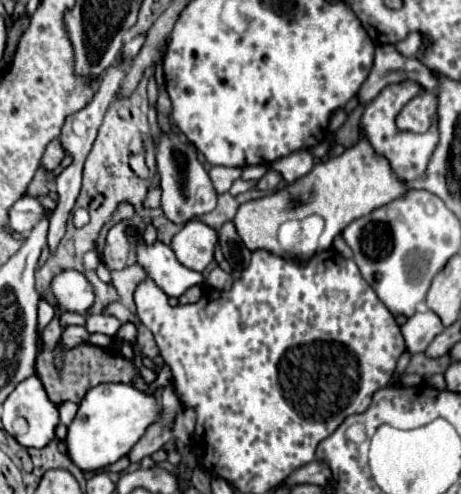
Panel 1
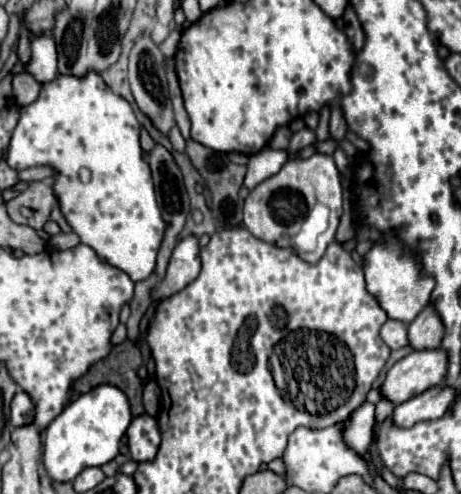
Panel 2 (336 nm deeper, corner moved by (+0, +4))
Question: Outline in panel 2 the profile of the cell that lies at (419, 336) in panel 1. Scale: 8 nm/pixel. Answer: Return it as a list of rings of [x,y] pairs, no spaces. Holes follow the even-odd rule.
[[[387,320],[381,328],[381,338],[383,342],[391,348],[391,350],[397,350],[397,348],[403,348],[409,344],[409,338],[407,338],[407,324],[405,322],[399,322],[399,320]]]

